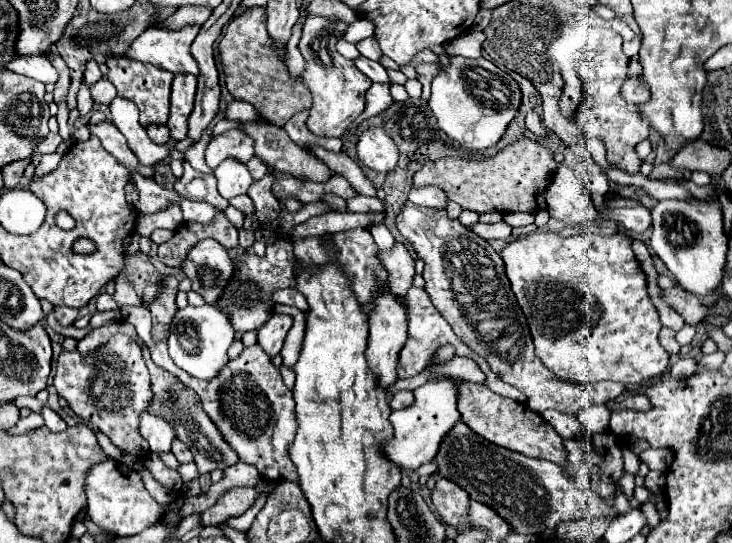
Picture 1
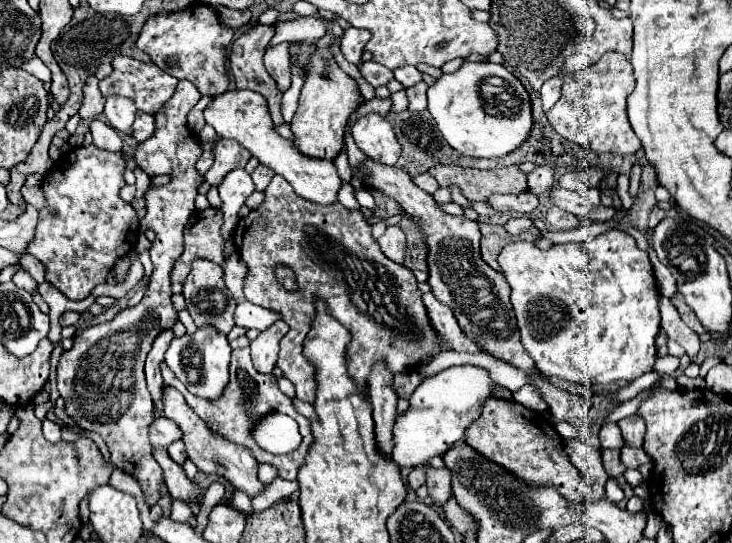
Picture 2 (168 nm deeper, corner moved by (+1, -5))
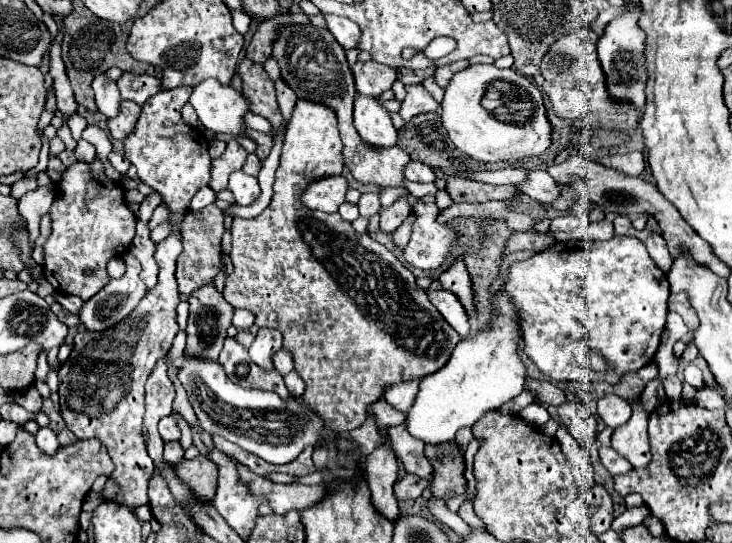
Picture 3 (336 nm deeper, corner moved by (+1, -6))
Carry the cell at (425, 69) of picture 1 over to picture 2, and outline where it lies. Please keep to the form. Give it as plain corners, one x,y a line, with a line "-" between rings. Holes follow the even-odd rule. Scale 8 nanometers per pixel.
420,81
418,85
406,89
406,95
408,95
408,111
418,113
418,111
424,111
426,109
426,105
428,105
426,89
428,89
428,85
424,81

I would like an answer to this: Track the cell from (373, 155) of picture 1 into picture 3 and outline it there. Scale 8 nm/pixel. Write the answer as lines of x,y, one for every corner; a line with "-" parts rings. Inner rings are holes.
356,96
354,128
374,148
396,146
396,128
392,126
390,114
370,96

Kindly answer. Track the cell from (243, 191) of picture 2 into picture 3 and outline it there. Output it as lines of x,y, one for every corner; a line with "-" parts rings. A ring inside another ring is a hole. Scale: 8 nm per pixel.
242,170
230,174
230,184
228,184
228,190
234,194
234,200
236,204
250,204
258,198
260,194
260,188
258,188
258,180
254,176
248,176
244,174

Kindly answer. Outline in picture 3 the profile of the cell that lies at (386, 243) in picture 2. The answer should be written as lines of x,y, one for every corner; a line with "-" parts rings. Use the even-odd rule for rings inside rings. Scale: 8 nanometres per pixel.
396,200
390,208
380,210
380,230
386,232
386,234
394,232
394,230
406,220
408,214
410,214
410,206
408,206
408,202
404,202
404,200

